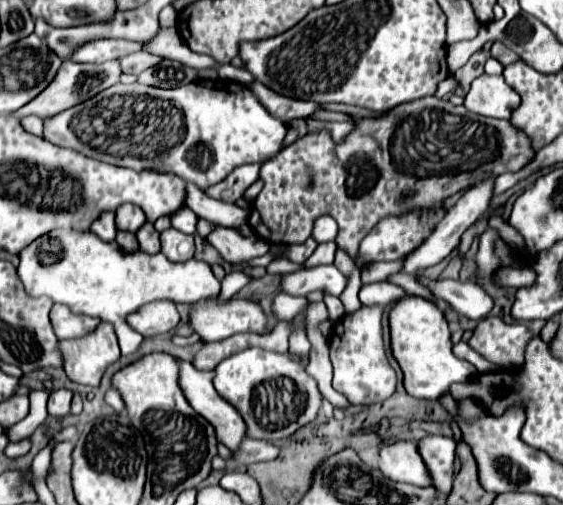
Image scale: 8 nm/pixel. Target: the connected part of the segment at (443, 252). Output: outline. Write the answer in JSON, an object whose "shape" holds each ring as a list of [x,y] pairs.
{"shape":[[[486,178],[486,180],[480,180],[476,182],[474,188],[470,188],[454,208],[448,210],[446,218],[434,228],[434,232],[426,238],[426,242],[416,248],[414,252],[410,252],[406,258],[404,258],[404,264],[402,264],[402,272],[406,274],[416,274],[420,268],[428,268],[428,266],[434,266],[438,262],[442,262],[446,256],[452,254],[452,250],[460,244],[460,236],[480,218],[480,214],[486,212],[488,208],[488,202],[490,202],[490,196],[492,196],[492,186],[494,186],[494,178]]]}

